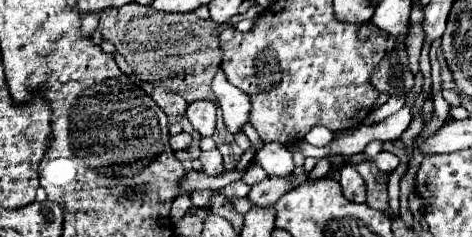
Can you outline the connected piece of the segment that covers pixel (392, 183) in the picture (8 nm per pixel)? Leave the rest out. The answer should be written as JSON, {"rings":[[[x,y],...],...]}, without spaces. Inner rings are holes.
{"rings":[[[400,164],[396,170],[392,172],[388,179],[388,195],[389,205],[394,210],[396,216],[399,216],[399,196],[400,196],[400,181],[406,173],[407,165]]]}

